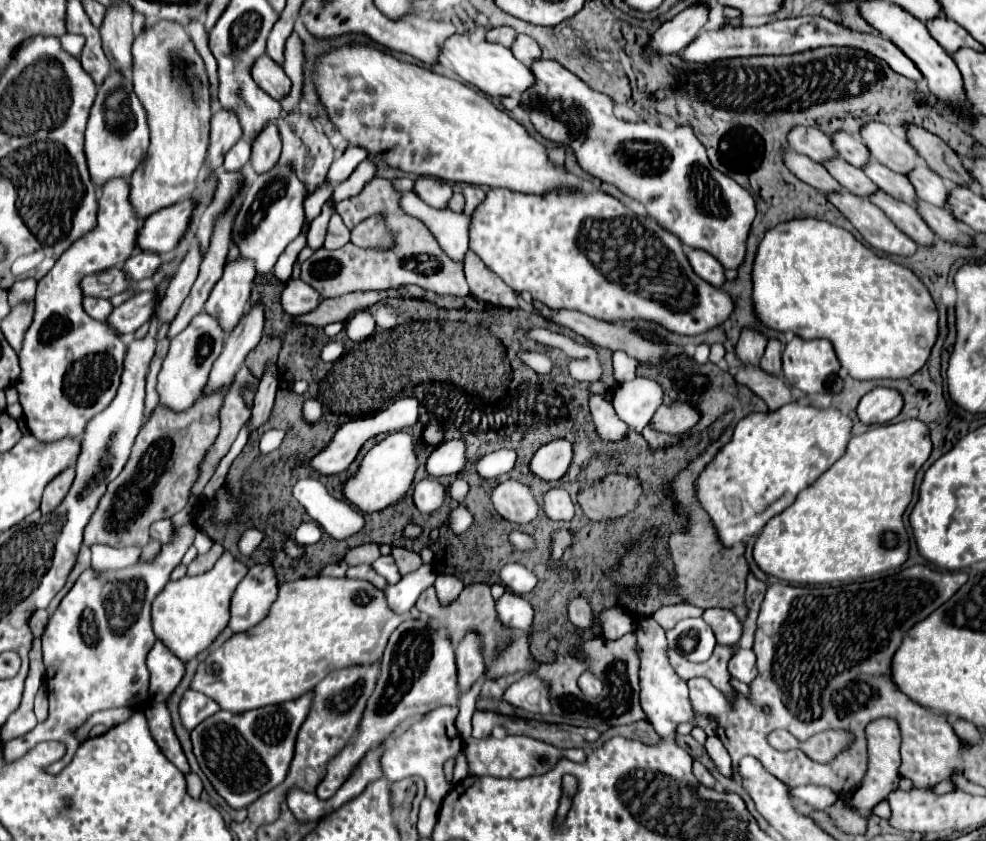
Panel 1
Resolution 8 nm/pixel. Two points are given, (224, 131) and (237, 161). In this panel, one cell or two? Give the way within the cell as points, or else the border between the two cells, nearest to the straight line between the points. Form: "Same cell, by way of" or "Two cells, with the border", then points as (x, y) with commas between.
Two cells, with the border (222, 170), (224, 156), (243, 137)

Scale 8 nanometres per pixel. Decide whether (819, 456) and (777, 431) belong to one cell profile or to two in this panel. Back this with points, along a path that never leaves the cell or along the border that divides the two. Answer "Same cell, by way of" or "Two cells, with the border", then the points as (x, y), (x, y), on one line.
Same cell, by way of (778, 442)

